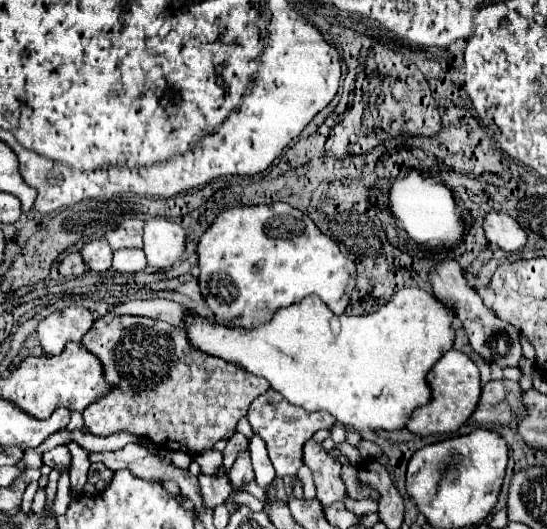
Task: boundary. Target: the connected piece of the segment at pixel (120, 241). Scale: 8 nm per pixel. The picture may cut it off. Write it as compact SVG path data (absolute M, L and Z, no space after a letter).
M132 218L124 220L120 226L104 234L104 240L110 244L112 250L118 248L142 248L142 220Z

